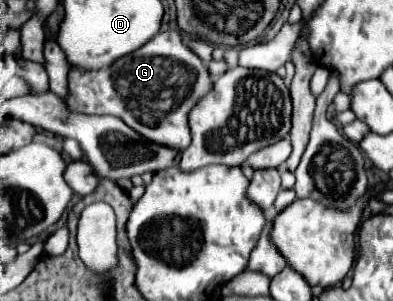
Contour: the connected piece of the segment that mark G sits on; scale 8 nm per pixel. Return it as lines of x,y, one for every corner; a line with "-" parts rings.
166,30
166,32
158,32
140,50
134,50
132,54
118,58
112,66
100,70
84,70
72,66
68,72
68,96
64,96
62,100
66,102
68,110
76,114
118,116
124,124
128,124
132,130
136,130
150,142
182,152
190,144
188,112
210,88
212,88
212,78
208,68
202,64
202,60
196,54
192,54
192,50
180,40
180,34
176,30

